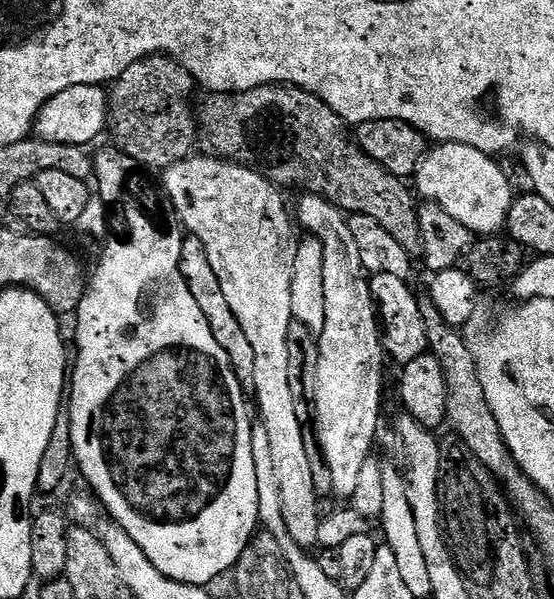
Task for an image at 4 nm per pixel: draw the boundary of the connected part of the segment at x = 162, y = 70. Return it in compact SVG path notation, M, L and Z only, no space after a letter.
M151 54L147 58L137 60L121 72L121 76L110 83L107 95L107 126L110 141L125 156L133 156L140 167L148 166L151 170L162 172L173 164L183 162L192 157L197 146L197 114L187 101L191 93L197 90L197 83L191 73L181 64L177 64L166 54Z

